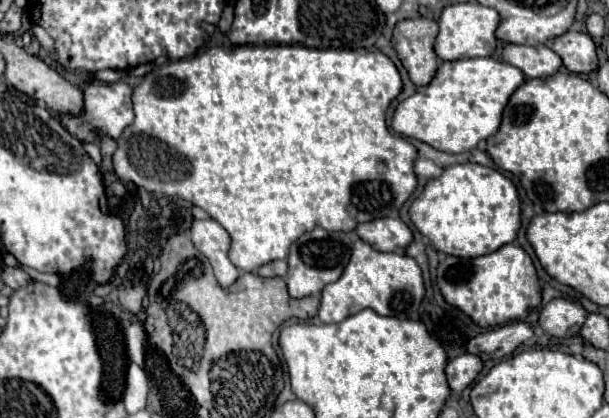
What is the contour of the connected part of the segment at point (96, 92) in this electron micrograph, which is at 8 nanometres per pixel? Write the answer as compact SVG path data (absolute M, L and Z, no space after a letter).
M91 80L89 84L85 84L87 90L83 88L83 110L75 116L71 114L61 114L59 120L63 124L63 128L77 138L81 144L87 142L95 142L99 144L101 138L109 136L113 140L117 140L121 136L121 132L125 130L125 126L129 126L129 122L133 122L133 108L131 108L131 86L125 82L101 82L101 80Z

